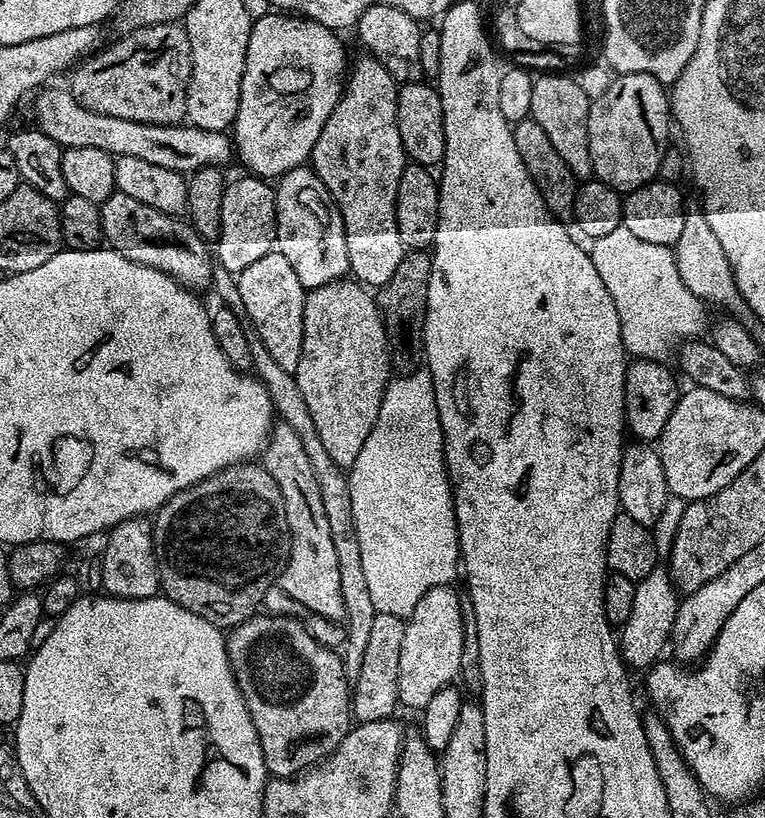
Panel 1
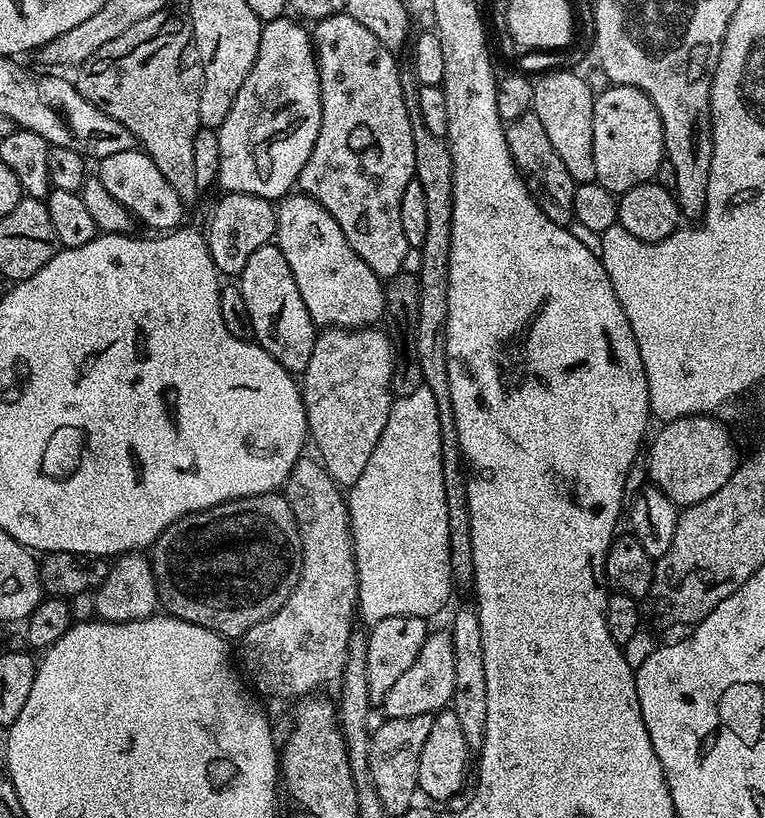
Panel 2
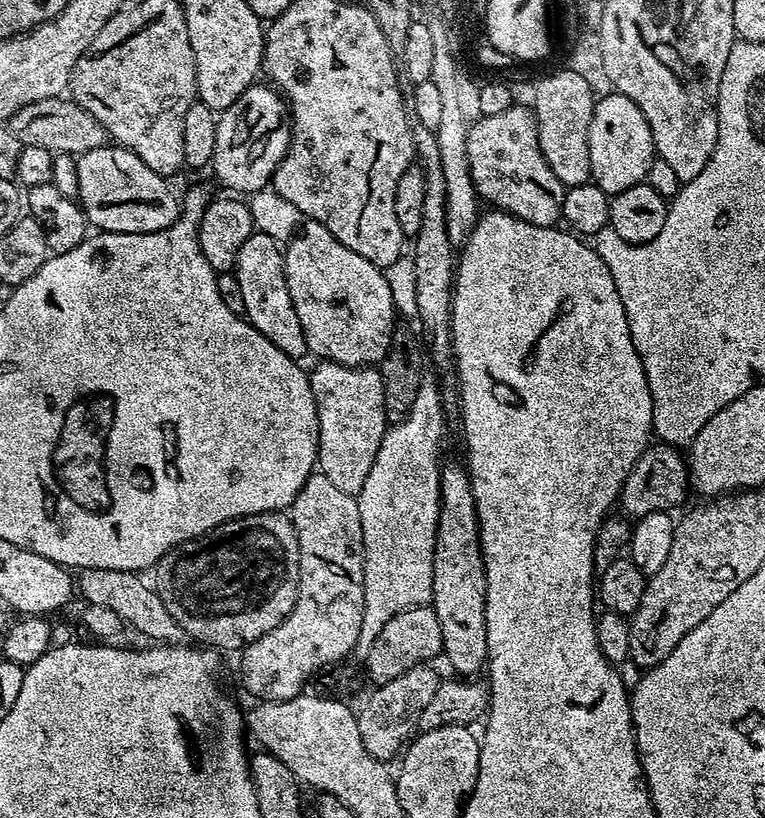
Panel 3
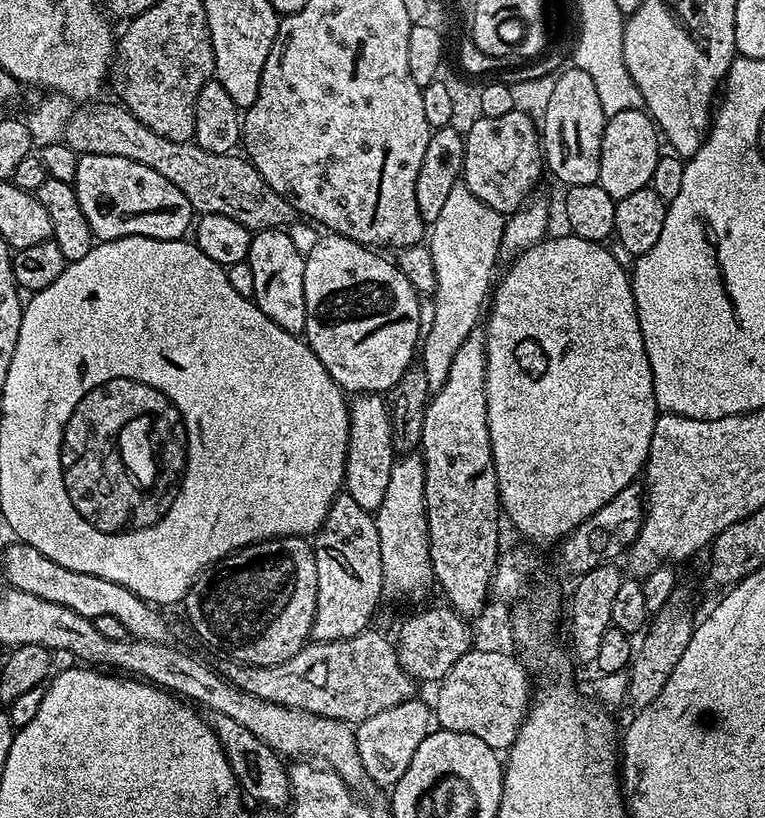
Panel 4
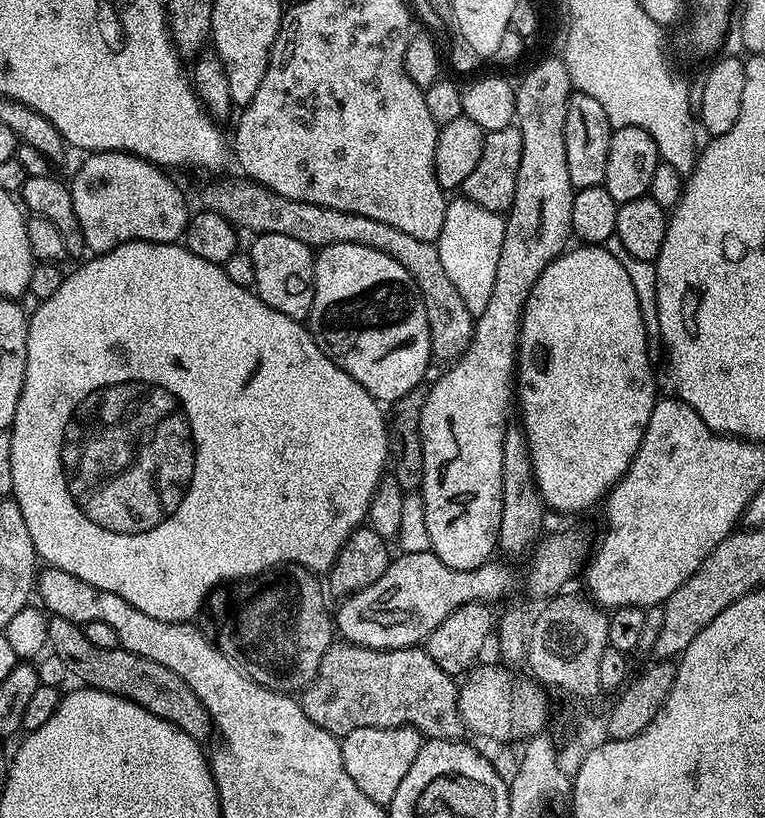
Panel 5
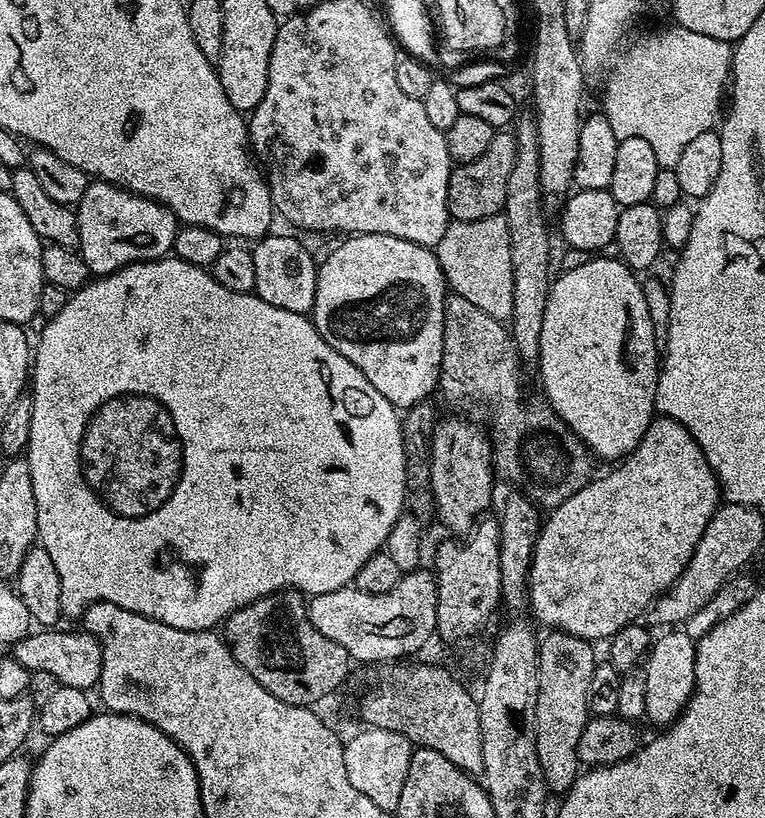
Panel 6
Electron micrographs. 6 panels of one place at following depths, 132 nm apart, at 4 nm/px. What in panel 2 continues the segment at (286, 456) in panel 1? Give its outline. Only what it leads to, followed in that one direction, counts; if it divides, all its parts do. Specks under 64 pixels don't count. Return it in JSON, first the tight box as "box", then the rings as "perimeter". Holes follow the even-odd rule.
{"box":[242,458,358,700],"perimeter":[[[301,458],[288,475],[282,489],[288,504],[294,510],[302,538],[302,574],[298,586],[290,594],[283,608],[274,615],[254,625],[242,637],[244,644],[243,671],[252,675],[257,693],[277,696],[280,700],[303,698],[315,693],[323,684],[339,681],[347,662],[348,643],[354,631],[352,619],[358,616],[356,598],[356,555],[352,545],[352,523],[348,517],[348,501],[341,485],[335,484],[319,459]]]}

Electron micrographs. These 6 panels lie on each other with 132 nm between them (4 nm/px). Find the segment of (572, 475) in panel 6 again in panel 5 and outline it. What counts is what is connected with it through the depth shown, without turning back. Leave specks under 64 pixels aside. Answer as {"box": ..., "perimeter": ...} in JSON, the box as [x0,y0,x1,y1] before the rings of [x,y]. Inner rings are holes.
{"box":[203,179,474,362],"perimeter":[[[239,179],[214,185],[205,194],[203,207],[222,214],[237,229],[249,228],[252,234],[286,234],[286,238],[298,238],[298,242],[313,250],[329,248],[335,244],[366,246],[394,258],[398,266],[407,270],[413,284],[424,297],[433,357],[437,361],[455,362],[470,346],[474,317],[466,302],[462,302],[462,294],[458,294],[454,282],[450,282],[433,241],[414,238],[414,234],[406,234],[406,230],[398,230],[398,226],[386,226],[386,222],[378,222],[378,218],[366,218],[362,214],[350,214],[346,210],[334,210],[330,206],[298,202],[270,190],[265,184],[256,183],[255,180]]]}

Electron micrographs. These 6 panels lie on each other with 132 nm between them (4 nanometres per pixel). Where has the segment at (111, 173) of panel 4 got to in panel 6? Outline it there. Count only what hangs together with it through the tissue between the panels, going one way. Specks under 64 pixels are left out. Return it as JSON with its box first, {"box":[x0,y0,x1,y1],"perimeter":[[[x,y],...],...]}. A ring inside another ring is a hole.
{"box":[74,179,178,277],"perimeter":[[[93,179],[86,186],[85,193],[82,194],[80,203],[75,205],[74,211],[80,239],[78,251],[93,277],[108,276],[143,260],[159,260],[161,256],[172,252],[172,243],[178,227],[176,215],[165,204],[159,204],[157,200],[148,200],[144,196],[139,196],[137,192],[130,191],[129,188],[119,188],[105,180]]]}

